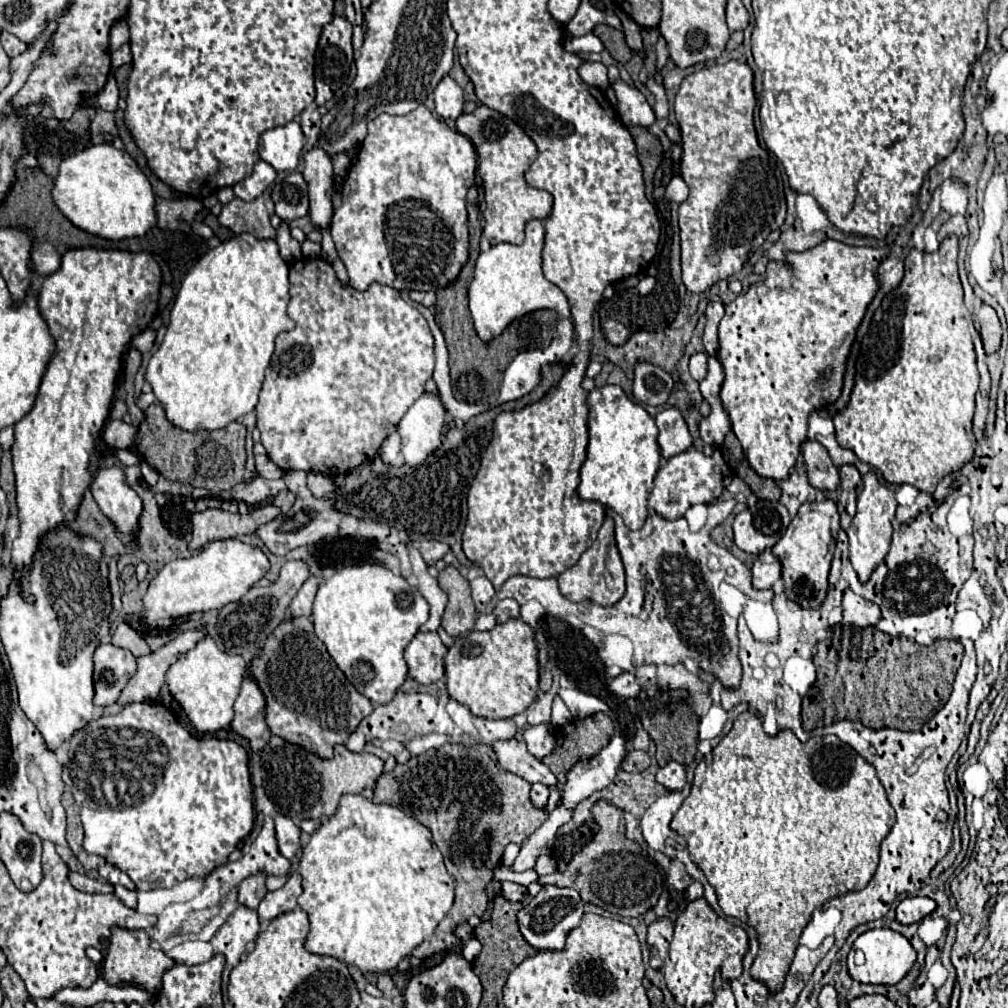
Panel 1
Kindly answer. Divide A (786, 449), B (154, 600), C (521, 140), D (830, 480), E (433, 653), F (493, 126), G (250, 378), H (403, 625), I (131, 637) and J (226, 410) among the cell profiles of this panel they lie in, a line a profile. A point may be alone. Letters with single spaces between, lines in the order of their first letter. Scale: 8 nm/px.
A
B
C F
D
E
G J
H
I

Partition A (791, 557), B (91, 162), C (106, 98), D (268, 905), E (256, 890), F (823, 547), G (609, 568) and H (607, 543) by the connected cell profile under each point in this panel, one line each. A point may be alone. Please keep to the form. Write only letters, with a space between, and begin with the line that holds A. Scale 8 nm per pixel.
A F
B
C
D
E
G H

